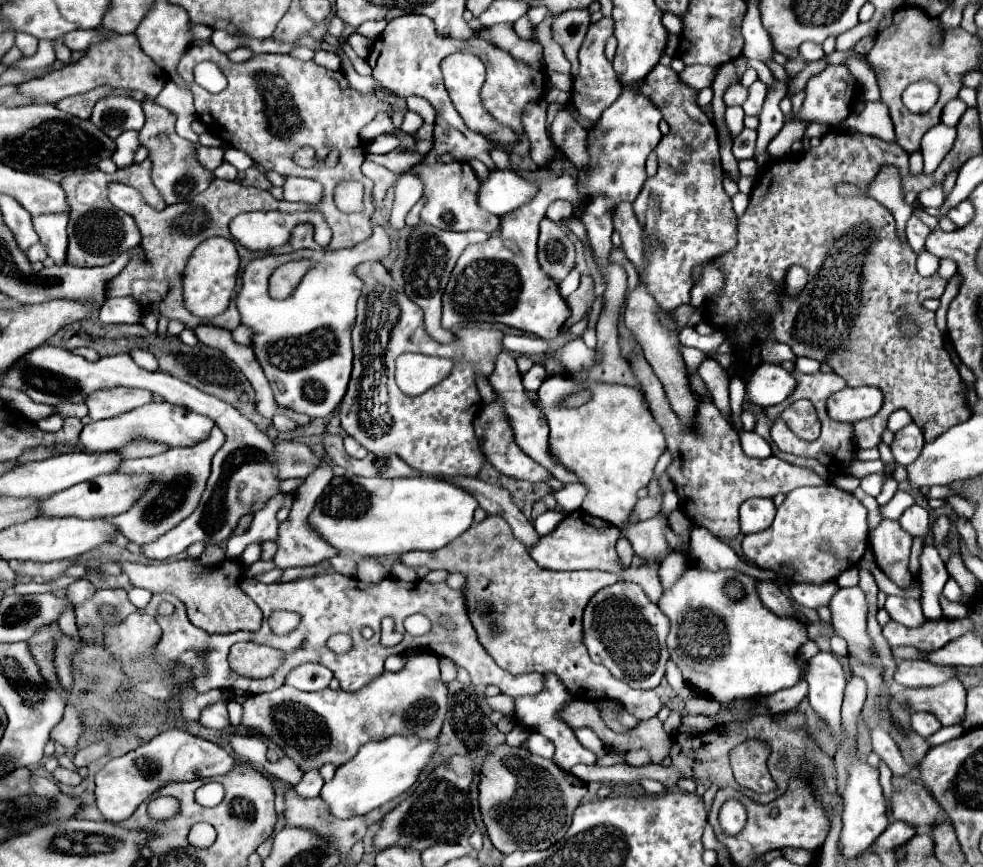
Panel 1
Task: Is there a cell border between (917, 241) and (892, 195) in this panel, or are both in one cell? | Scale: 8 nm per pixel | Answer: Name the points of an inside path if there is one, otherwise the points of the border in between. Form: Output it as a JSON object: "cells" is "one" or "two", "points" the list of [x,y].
{"cells":"two","points":[[907,244],[907,235],[905,232],[905,228],[907,227],[908,219],[910,219],[910,217],[912,216],[913,207]]}

